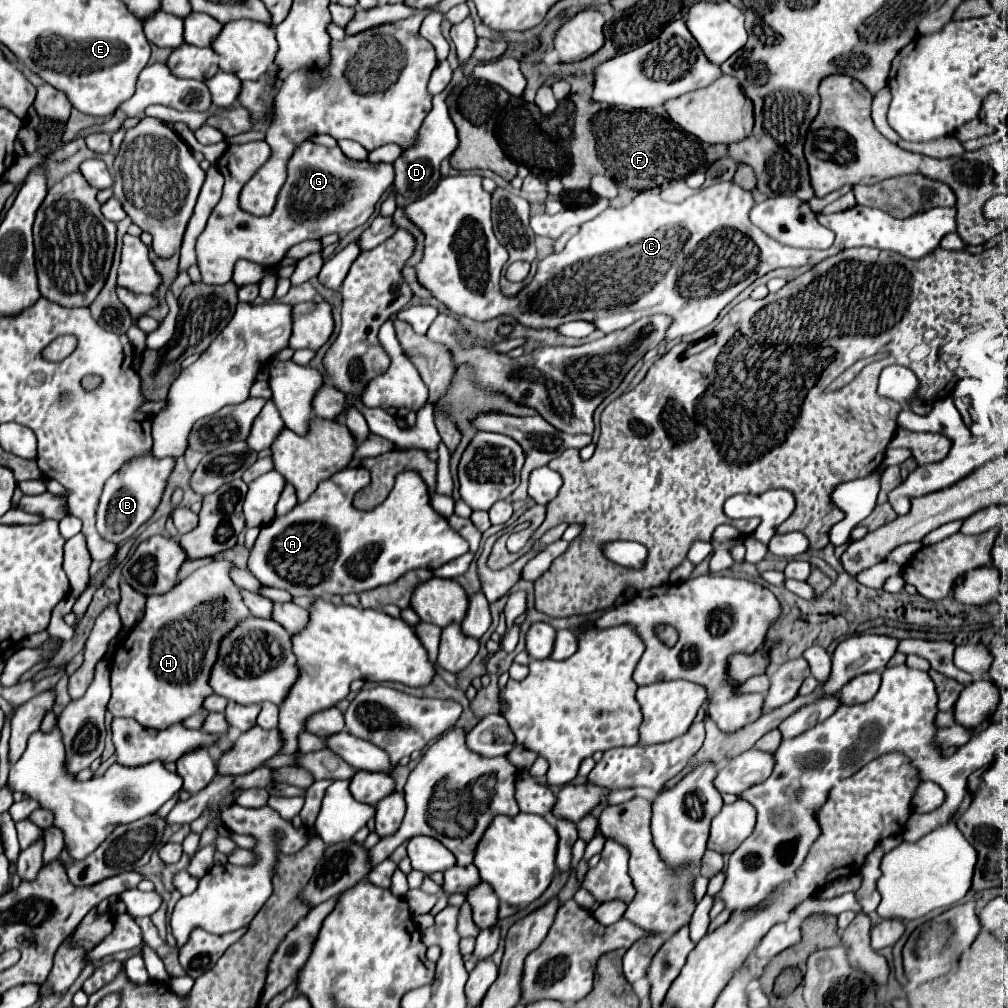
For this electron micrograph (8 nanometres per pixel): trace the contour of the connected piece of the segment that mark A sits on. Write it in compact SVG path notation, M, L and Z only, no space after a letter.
M345 468L343 472L337 472L335 476L319 484L319 488L313 492L313 496L309 496L307 502L297 504L289 514L277 516L271 524L263 526L249 556L249 570L253 572L253 576L265 586L287 590L291 596L343 596L349 592L359 594L365 590L373 590L375 586L391 584L409 570L437 570L447 560L453 560L469 550L467 540L463 540L463 536L459 536L449 526L449 522L431 508L427 484L417 472L407 470L399 474L395 478L393 490L377 508L367 512L357 510L353 506L353 498L359 490L369 486L370 482L367 468Z

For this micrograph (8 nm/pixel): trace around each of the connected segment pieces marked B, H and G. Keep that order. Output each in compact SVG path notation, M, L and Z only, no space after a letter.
M153 452L129 460L129 464L119 468L119 472L115 472L115 476L105 482L97 508L97 532L111 542L129 540L137 532L137 528L145 524L157 510L173 468L175 458L155 458Z
M211 560L207 566L201 566L199 570L195 570L189 578L185 578L181 584L177 584L171 592L167 592L167 594L163 594L163 596L151 596L151 598L147 598L147 606L145 606L145 614L143 614L143 618L127 632L127 636L121 640L121 644L117 646L117 650L115 650L115 654L113 654L113 664L111 664L111 714L115 716L115 718L133 718L133 720L137 720L139 724L143 724L143 726L147 726L147 728L169 728L169 726L173 726L173 724L179 724L181 720L185 720L187 716L193 716L199 708L201 708L201 704L203 704L203 700L209 696L209 694L213 694L213 690L211 690L211 686L207 684L207 680L209 680L209 670L211 670L211 666L213 666L213 662L215 662L215 658L217 658L217 648L219 648L219 640L231 630L231 628L235 628L243 618L247 618L247 616L251 616L251 612L247 610L247 606L243 604L243 598L241 598L241 594L239 594L239 588L233 584L233 580L229 578L229 568L231 568L231 562L227 562L227 560Z
M265 140L247 142L241 146L229 146L225 150L225 154L215 164L219 168L219 172L225 176L223 196L221 196L219 204L213 208L205 230L197 236L197 260L199 260L199 270L201 270L205 284L227 284L233 276L233 264L239 258L247 258L251 262L271 266L271 264L281 262L285 258L285 252L293 244L299 244L303 240L319 240L327 234L345 236L347 232L355 230L357 226L363 226L369 220L369 216L375 210L375 204L383 196L383 192L393 184L393 166L391 164L371 164L367 160L363 160L363 162L349 160L341 152L339 146L325 148L321 144L305 142L295 150L293 158L287 164L287 182L279 194L275 210L269 216L251 216L249 212L243 212L239 208L239 192L243 190L247 180L251 180L251 176L267 162L269 154L271 154L271 148Z

